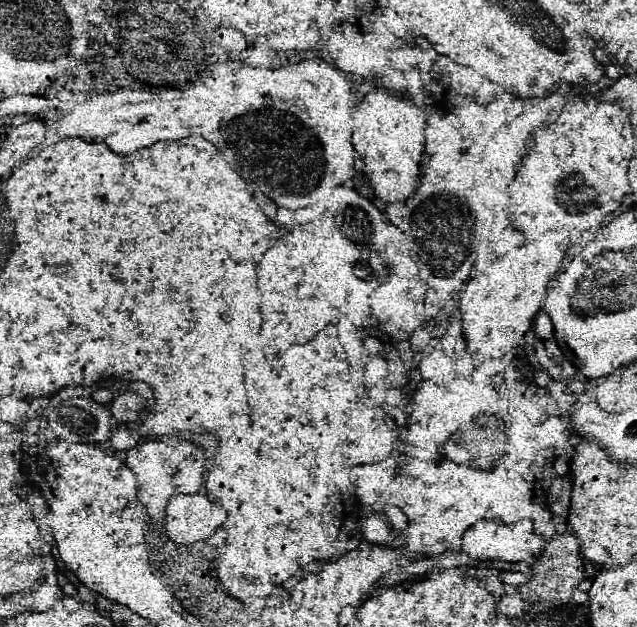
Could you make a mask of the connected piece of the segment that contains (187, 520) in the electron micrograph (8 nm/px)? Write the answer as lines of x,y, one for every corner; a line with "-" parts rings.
200,493
174,495
164,513
164,527
166,535
176,545
192,545
196,541
206,541
224,519
224,511

